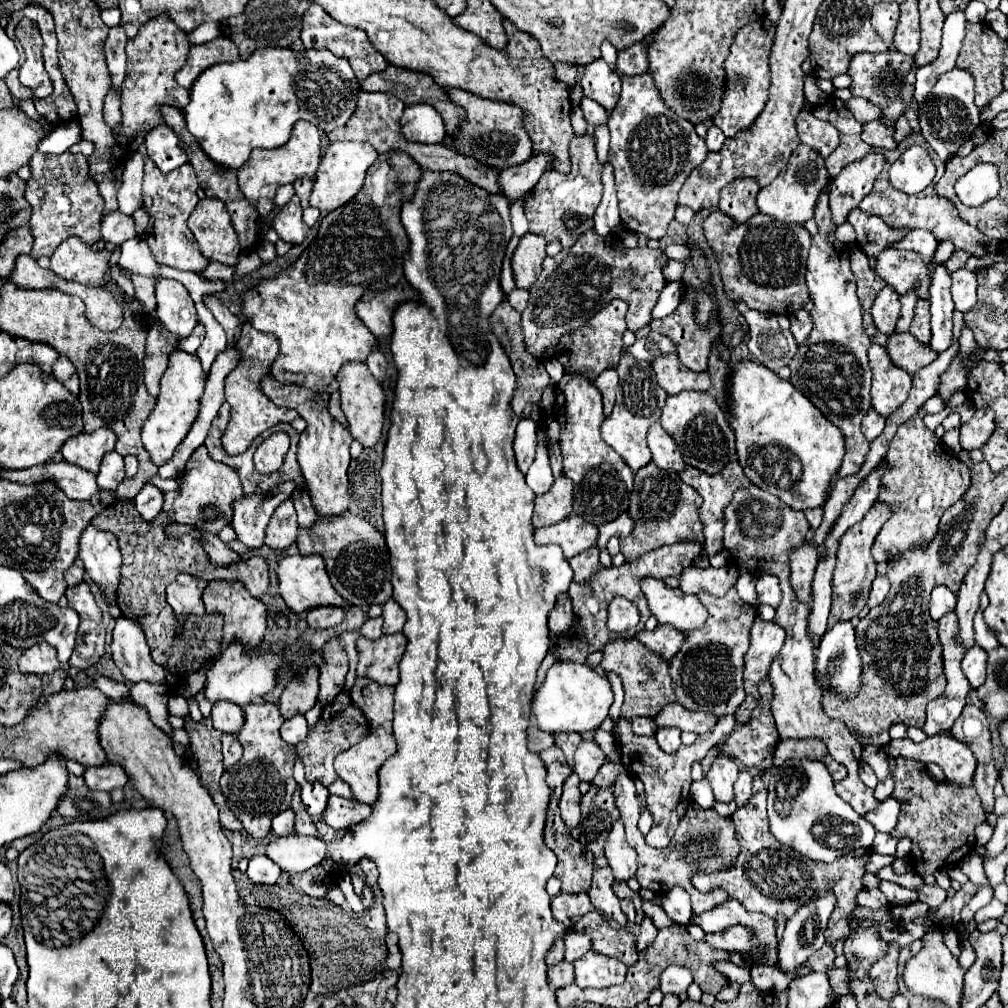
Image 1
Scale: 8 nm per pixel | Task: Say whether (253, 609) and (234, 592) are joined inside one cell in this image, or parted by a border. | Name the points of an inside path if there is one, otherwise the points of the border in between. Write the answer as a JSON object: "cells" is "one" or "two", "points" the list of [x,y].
{"cells":"one","points":[[244,604]]}

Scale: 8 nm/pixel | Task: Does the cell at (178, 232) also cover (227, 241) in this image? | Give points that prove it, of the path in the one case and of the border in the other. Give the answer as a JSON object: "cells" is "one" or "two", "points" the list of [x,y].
{"cells":"two","points":[[200,201],[189,216],[188,227],[193,233],[202,255],[210,261]]}

